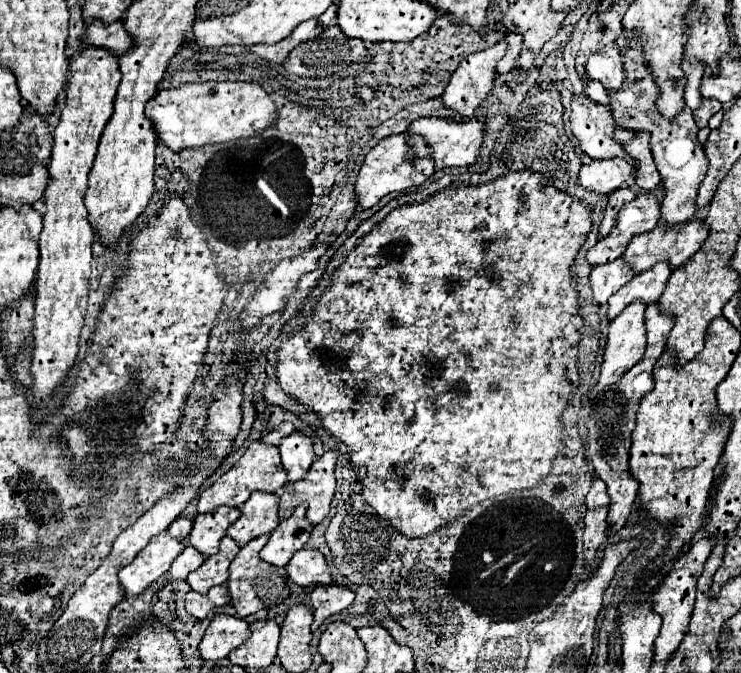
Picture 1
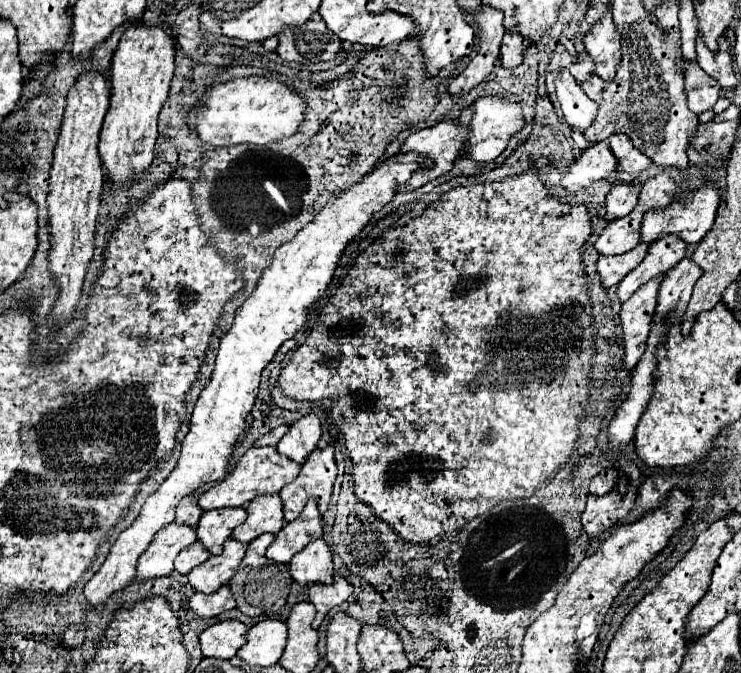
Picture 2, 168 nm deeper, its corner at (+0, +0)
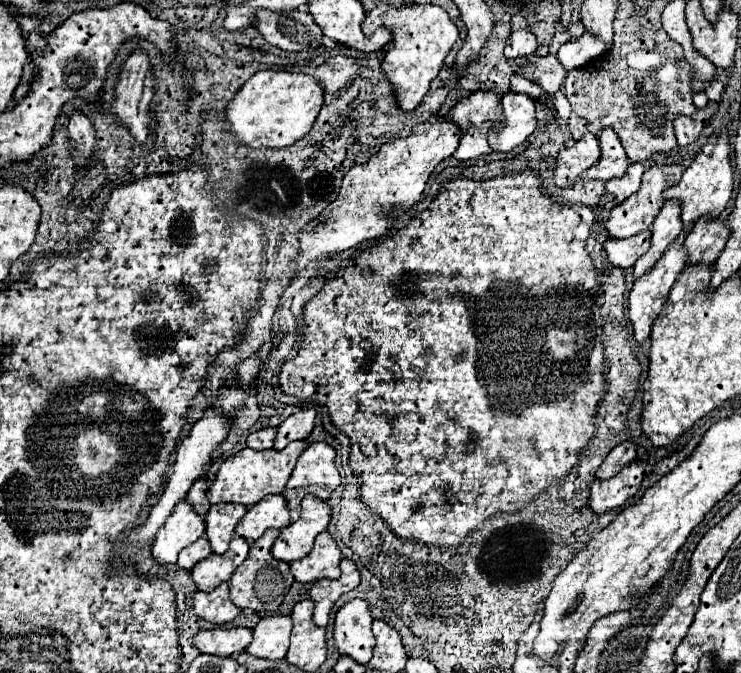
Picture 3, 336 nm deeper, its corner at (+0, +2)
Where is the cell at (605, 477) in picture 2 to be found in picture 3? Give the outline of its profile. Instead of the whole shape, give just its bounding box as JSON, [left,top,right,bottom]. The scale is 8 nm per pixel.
[597,442,637,480]

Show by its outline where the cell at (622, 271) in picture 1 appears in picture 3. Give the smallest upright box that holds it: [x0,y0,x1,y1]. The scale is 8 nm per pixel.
[603,230,651,268]

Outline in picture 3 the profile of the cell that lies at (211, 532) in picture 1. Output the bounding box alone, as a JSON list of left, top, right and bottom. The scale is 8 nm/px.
[205,504,247,554]

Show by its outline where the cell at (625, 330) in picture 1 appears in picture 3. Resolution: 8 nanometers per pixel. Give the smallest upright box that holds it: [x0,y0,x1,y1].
[629,224,693,344]

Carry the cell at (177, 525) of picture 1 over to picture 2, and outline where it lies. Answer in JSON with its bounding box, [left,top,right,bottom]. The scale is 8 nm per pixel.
[175,498,201,528]

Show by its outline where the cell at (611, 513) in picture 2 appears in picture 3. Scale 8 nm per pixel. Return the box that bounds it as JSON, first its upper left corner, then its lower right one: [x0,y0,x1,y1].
[591,462,653,514]

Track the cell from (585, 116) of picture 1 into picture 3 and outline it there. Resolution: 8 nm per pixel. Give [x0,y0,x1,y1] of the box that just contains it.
[517,54,565,94]

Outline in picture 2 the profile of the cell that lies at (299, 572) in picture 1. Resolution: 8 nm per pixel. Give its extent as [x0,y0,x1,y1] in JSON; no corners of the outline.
[289,538,333,584]

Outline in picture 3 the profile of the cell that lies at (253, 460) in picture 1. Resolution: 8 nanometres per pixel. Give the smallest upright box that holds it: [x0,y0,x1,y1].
[209,442,309,506]

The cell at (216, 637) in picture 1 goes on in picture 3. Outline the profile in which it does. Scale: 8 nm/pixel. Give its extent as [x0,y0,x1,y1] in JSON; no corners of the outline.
[193,628,251,656]

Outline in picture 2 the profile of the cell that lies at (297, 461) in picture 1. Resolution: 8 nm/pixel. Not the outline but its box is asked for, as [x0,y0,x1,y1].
[277,414,321,464]

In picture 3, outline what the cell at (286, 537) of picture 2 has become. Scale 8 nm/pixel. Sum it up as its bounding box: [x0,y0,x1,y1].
[273,494,331,562]

